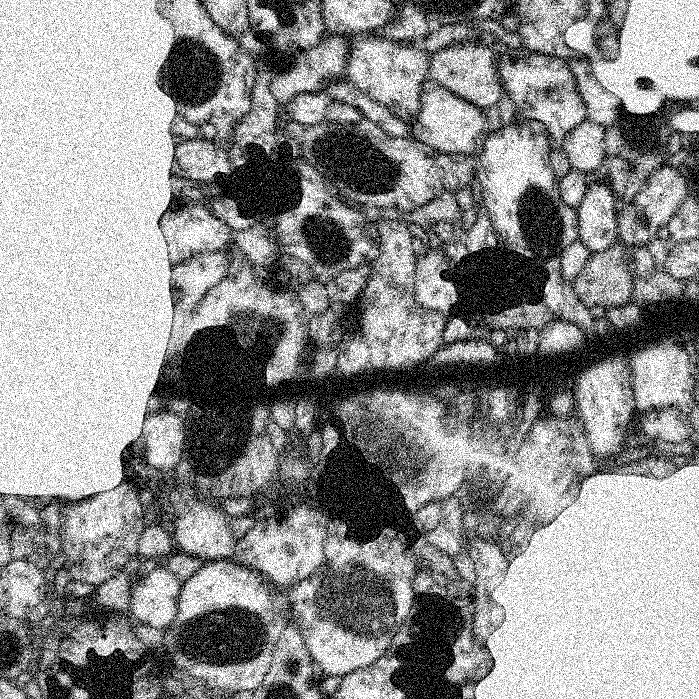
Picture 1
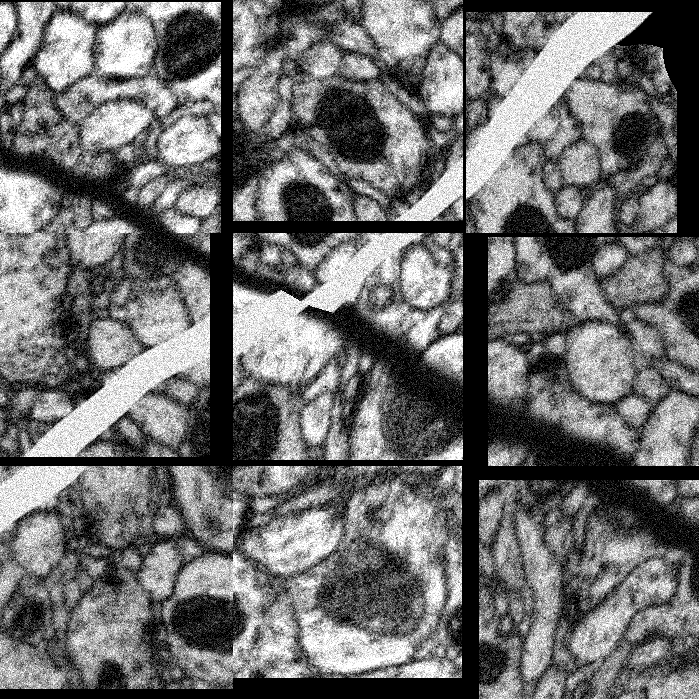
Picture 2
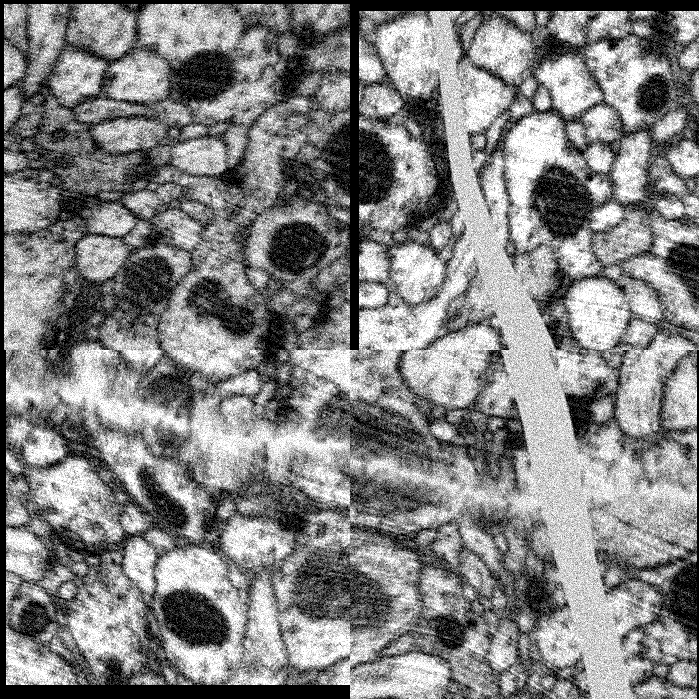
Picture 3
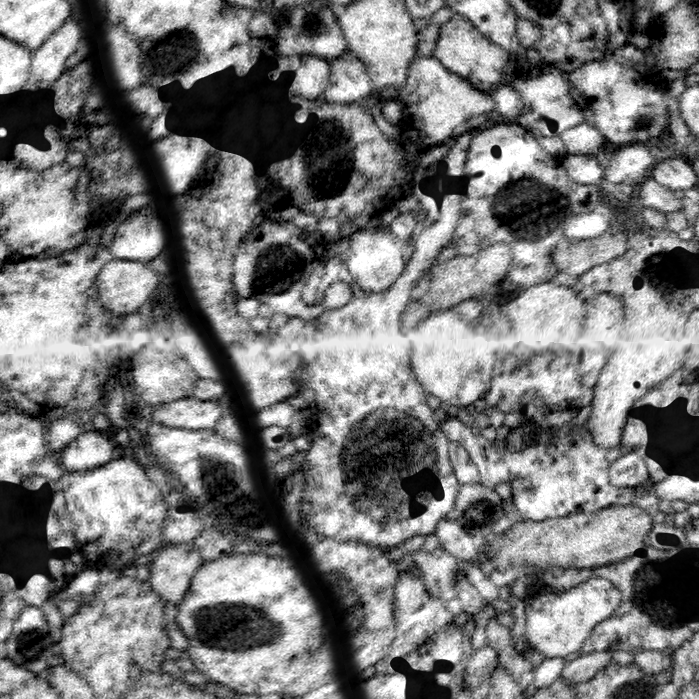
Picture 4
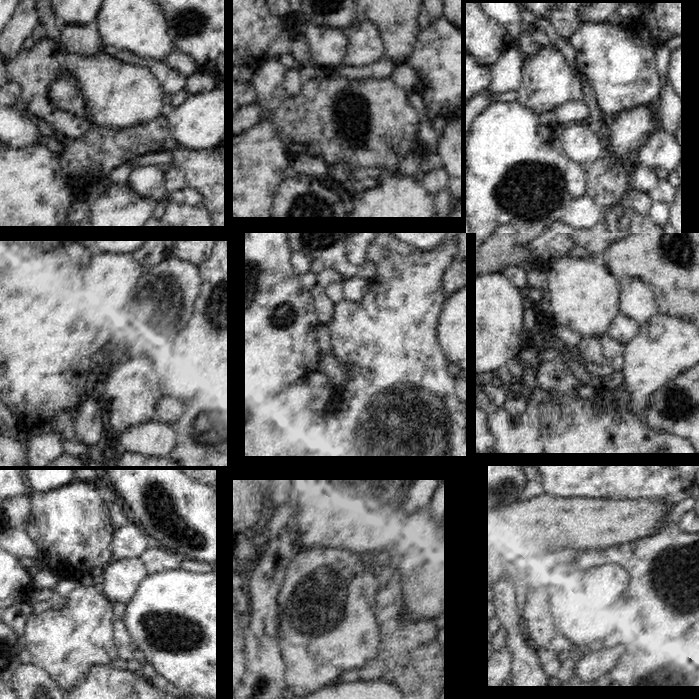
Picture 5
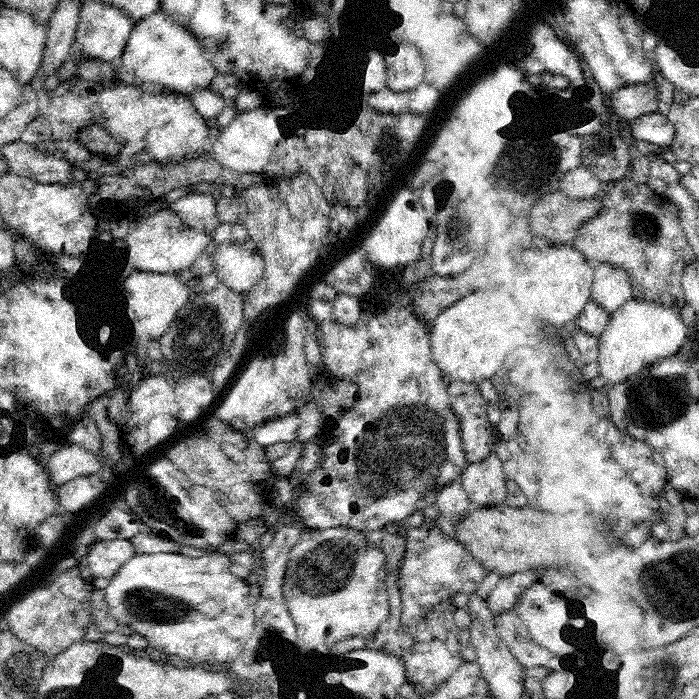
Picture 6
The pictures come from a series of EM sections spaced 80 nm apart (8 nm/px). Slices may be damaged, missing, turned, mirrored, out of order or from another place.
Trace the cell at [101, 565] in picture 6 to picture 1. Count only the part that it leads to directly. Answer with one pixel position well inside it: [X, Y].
[155, 597]

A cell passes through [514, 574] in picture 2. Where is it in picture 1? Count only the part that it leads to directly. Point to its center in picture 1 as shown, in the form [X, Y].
[448, 537]

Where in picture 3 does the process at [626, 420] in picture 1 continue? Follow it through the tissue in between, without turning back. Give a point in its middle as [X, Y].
[651, 357]

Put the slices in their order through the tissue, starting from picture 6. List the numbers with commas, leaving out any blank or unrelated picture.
6, 5, 4, 3, 2, 1

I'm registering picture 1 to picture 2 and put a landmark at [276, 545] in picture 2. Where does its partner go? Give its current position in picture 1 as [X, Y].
[273, 547]

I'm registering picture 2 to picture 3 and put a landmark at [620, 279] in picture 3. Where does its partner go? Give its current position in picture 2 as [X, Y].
[627, 322]

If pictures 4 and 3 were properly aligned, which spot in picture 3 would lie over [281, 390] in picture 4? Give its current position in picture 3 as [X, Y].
[256, 356]

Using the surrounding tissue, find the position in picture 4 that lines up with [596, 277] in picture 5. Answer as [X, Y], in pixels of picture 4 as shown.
[565, 297]

